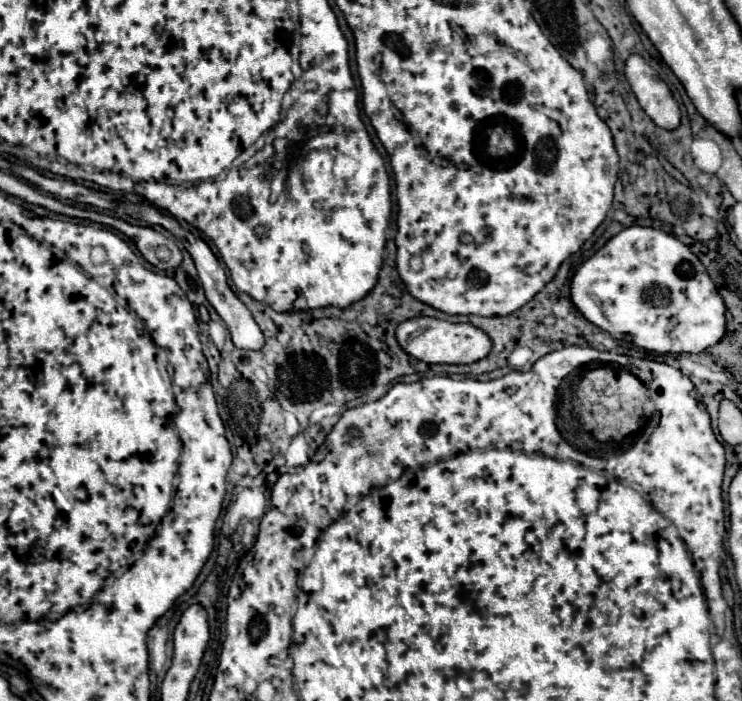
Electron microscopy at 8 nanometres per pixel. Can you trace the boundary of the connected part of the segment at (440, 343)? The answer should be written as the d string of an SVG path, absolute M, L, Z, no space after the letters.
M416 316L416 318L404 320L402 324L398 324L396 336L398 336L400 348L408 356L428 364L470 364L470 362L482 360L492 348L490 338L480 328L474 328L472 324L452 324L452 322L428 316Z

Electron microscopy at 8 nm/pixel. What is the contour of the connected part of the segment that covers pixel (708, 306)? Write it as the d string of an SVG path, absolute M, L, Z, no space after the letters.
M630 226L612 236L598 252L584 260L570 280L570 296L576 310L612 338L630 342L658 354L698 354L714 346L726 332L724 302L714 294L716 286L702 262L678 238L644 226Z

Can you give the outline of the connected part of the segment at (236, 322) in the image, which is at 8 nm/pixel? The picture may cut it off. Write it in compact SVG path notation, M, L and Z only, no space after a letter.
M201 238L199 240L190 240L190 246L188 248L194 248L194 251L188 251L194 264L196 264L196 270L198 270L198 276L200 276L200 282L202 282L202 288L206 292L206 298L208 302L212 304L212 308L218 312L218 316L224 320L224 324L228 326L230 330L230 336L232 336L232 342L236 348L242 348L242 350L260 350L264 346L264 334L262 330L258 328L258 324L254 322L250 310L238 300L238 296L232 292L232 288L228 286L228 276L225 272L224 265L212 254L212 250L208 248L208 244Z

